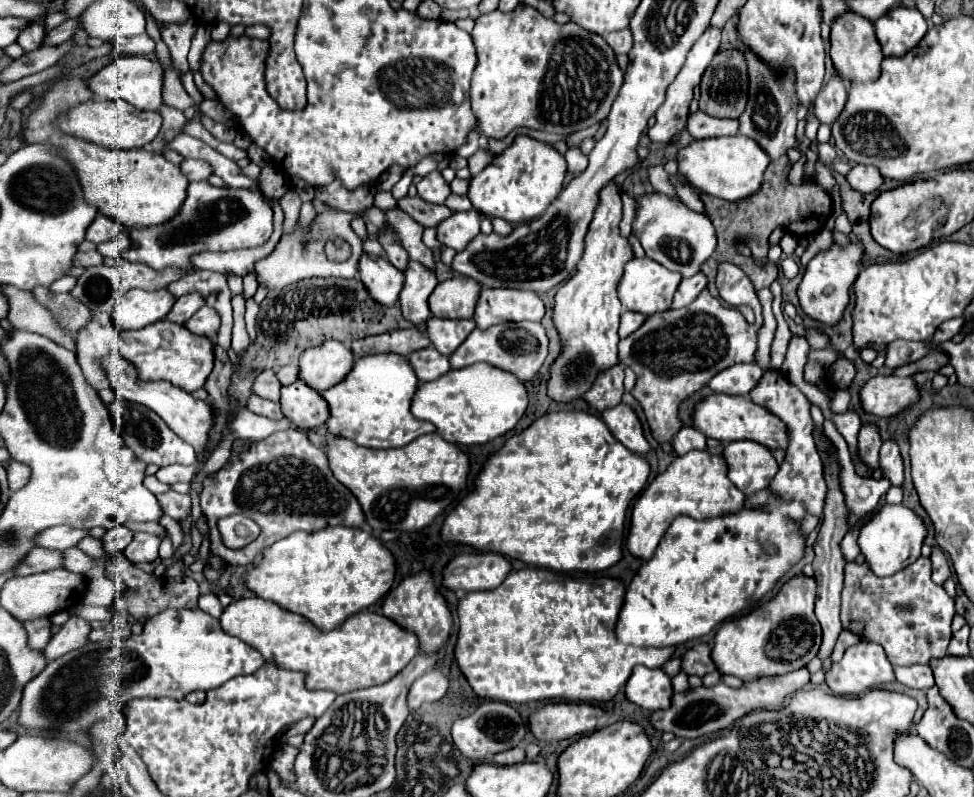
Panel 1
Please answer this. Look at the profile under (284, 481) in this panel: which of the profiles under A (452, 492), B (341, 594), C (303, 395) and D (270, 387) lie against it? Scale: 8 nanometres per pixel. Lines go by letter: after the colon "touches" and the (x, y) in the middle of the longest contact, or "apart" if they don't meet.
A: touches (346, 487)
B: touches (307, 532)
C: touches (298, 428)
D: apart

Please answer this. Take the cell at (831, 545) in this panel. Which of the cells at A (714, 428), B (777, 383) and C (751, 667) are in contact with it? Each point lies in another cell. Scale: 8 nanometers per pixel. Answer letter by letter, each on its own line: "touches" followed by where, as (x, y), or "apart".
A: apart
B: touches (826, 484)
C: touches (816, 615)

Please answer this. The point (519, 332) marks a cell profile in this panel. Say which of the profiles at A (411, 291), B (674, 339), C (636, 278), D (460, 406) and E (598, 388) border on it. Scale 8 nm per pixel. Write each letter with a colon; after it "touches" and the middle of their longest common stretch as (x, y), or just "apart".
A: apart
B: apart
C: apart
D: touches (494, 367)
E: apart

